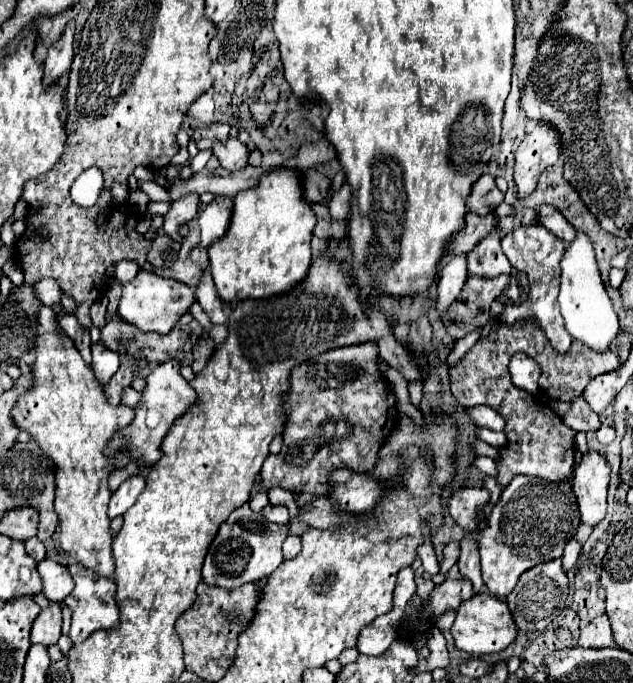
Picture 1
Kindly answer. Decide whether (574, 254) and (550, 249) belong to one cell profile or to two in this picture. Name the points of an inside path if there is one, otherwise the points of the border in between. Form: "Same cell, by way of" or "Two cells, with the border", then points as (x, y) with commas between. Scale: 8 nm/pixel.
Two cells, with the border (566, 244), (560, 264), (561, 276), (558, 302), (565, 327), (570, 334)

